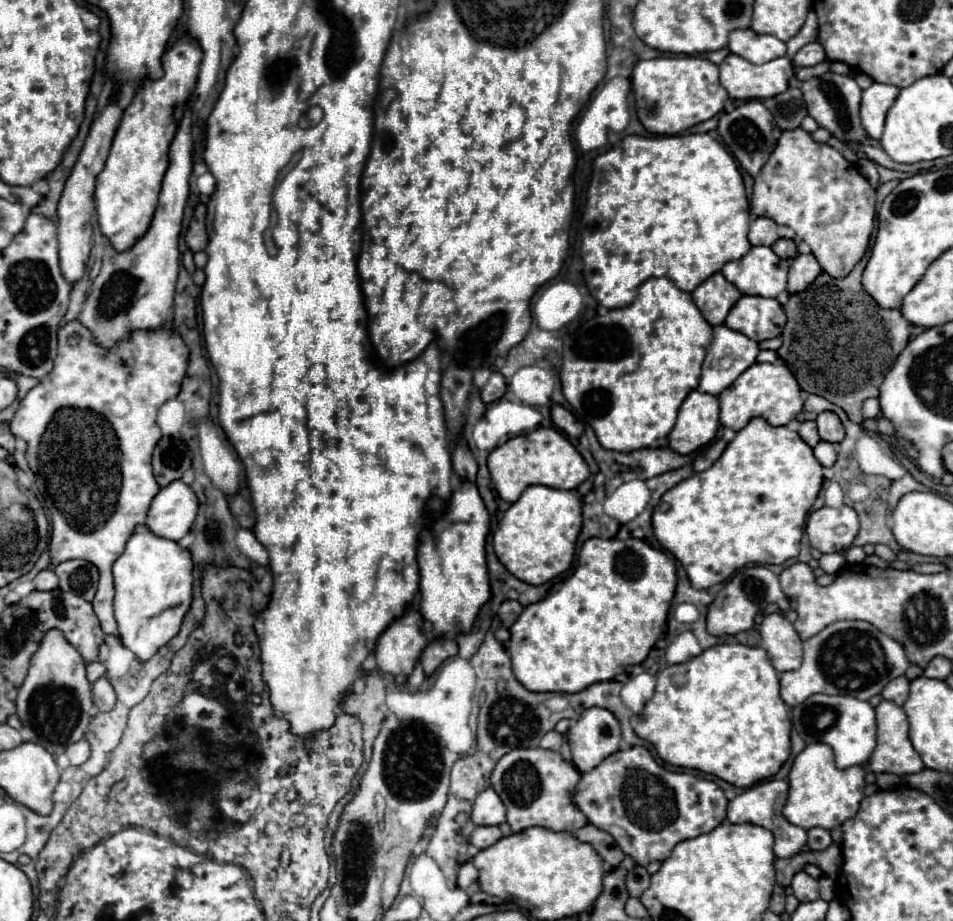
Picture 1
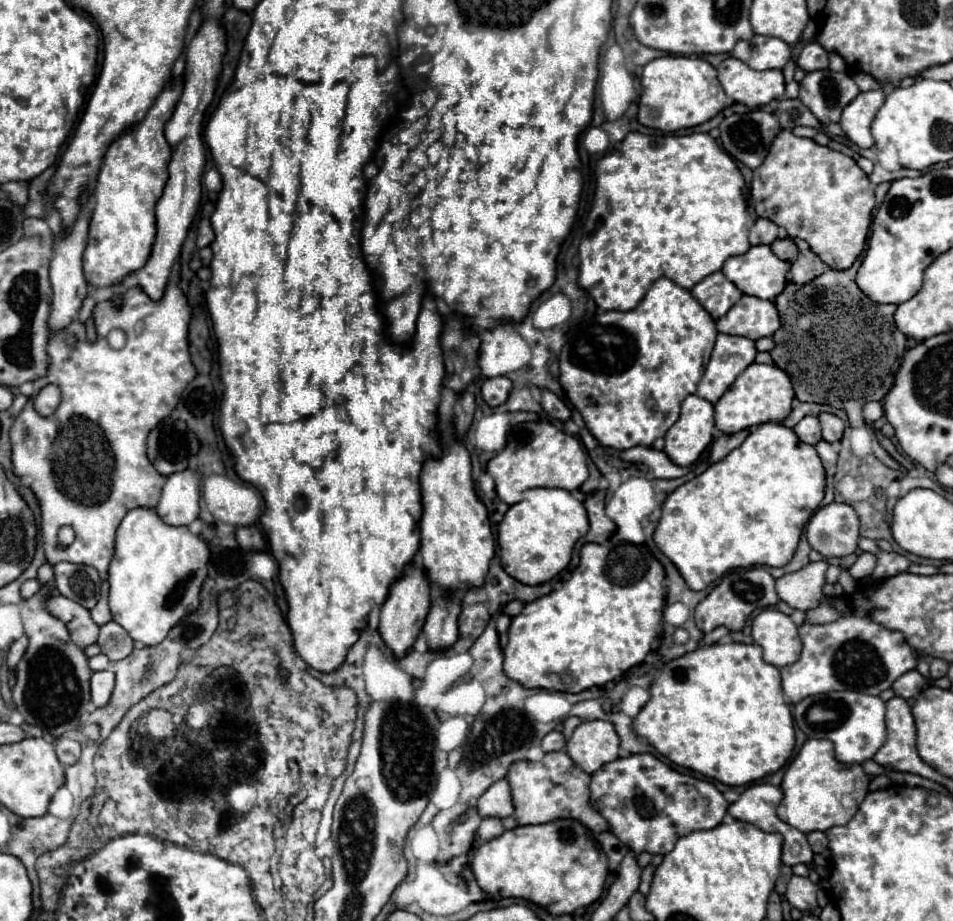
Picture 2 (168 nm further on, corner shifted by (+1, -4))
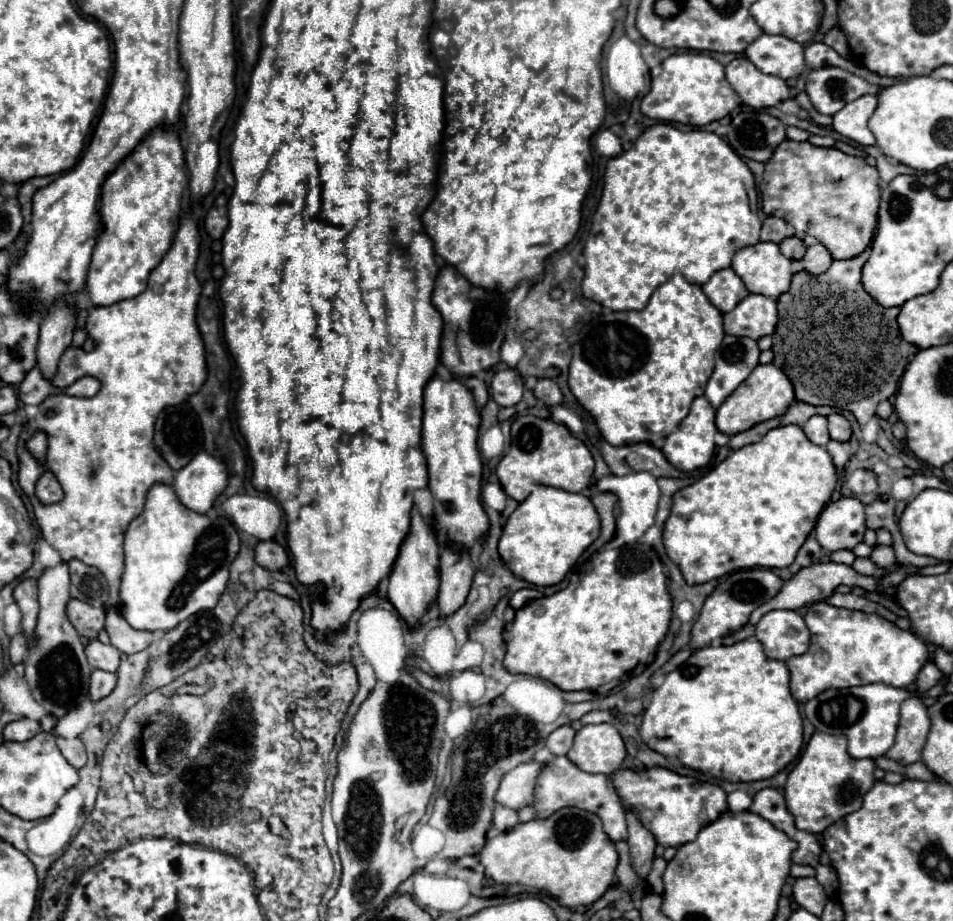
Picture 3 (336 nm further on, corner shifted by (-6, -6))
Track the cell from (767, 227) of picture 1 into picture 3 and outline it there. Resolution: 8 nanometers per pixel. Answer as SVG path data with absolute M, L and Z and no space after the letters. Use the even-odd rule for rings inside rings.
M768 216L762 224L762 234L760 240L768 240L768 242L776 242L780 244L784 238L788 238L795 234L794 228L790 224L786 224L784 220L776 218L776 216Z

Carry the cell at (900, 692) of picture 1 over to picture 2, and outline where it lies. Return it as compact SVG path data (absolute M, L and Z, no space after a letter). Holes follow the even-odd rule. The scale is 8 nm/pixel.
M911 670L911 672L905 672L901 678L897 678L897 682L893 682L891 688L893 688L895 696L907 700L907 698L913 698L921 692L923 682L925 682L925 678L917 670Z

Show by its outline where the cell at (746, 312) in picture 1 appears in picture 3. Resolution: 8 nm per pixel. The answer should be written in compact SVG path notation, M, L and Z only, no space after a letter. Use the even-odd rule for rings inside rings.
M748 294L732 312L724 314L724 332L758 340L772 334L776 322L776 300L762 294Z

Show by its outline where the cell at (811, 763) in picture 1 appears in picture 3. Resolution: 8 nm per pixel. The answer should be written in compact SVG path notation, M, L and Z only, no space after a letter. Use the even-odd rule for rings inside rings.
M814 732L800 760L788 774L784 784L786 806L796 818L796 828L820 834L836 820L856 812L862 806L864 794L874 784L874 760L856 760L848 756L846 736L834 736L826 732Z

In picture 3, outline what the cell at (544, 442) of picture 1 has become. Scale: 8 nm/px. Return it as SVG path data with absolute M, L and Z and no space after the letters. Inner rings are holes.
M530 414L518 416L512 422L510 450L502 456L496 468L496 476L504 492L516 502L522 502L528 496L530 486L534 484L554 486L566 492L582 492L590 486L592 474L594 474L594 460L582 440L574 438L566 426Z

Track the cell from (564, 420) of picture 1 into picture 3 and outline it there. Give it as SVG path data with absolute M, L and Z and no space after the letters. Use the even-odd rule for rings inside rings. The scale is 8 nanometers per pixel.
M538 378L538 384L536 384L536 388L532 392L546 406L554 406L554 404L562 402L562 392L560 392L558 384L554 380L550 380L550 378Z

